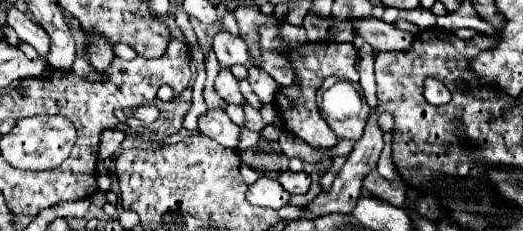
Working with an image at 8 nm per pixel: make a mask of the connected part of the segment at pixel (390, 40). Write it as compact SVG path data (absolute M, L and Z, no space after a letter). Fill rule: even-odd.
M356 18L350 20L356 34L360 34L374 50L408 50L414 36L410 32L398 30L394 24L386 24L376 18Z

